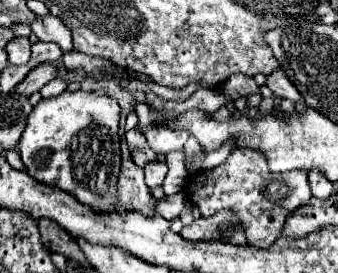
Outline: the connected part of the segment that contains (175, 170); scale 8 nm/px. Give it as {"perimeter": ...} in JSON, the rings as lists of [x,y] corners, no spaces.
{"perimeter":[[[183,152],[181,154],[167,154],[167,166],[169,172],[161,184],[165,194],[175,194],[175,192],[183,192],[185,190],[185,178],[187,178],[187,170],[183,168]]]}

